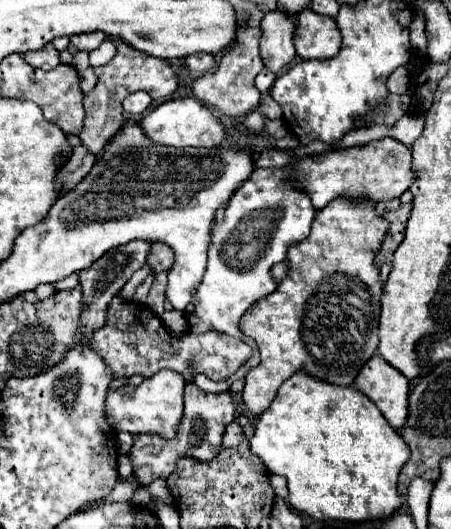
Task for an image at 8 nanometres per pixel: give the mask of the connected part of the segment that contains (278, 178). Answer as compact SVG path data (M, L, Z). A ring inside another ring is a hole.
M255 168L251 178L247 182L243 182L243 186L235 192L235 196L229 200L229 206L225 210L225 218L223 222L213 222L213 234L211 234L211 242L209 242L209 250L207 250L207 270L201 282L201 288L197 288L197 292L193 294L193 300L189 304L189 308L185 310L185 318L189 322L189 330L193 334L203 334L203 332L223 332L229 336L235 336L243 342L247 342L253 348L253 356L251 360L239 368L237 374L233 374L231 378L223 380L223 382L213 382L209 380L205 374L193 374L193 382L207 392L227 392L231 388L231 384L235 380L241 380L247 376L249 368L255 368L259 364L259 350L253 338L245 336L239 330L239 320L241 316L247 312L247 308L251 308L251 304L255 304L257 300L265 298L267 294L271 294L277 288L277 282L271 278L271 266L277 262L283 262L287 258L287 250L289 246L305 240L311 232L311 222L315 218L315 210L311 200L307 198L307 194L301 190L297 190L295 186L291 186L291 174L287 174L285 168Z

